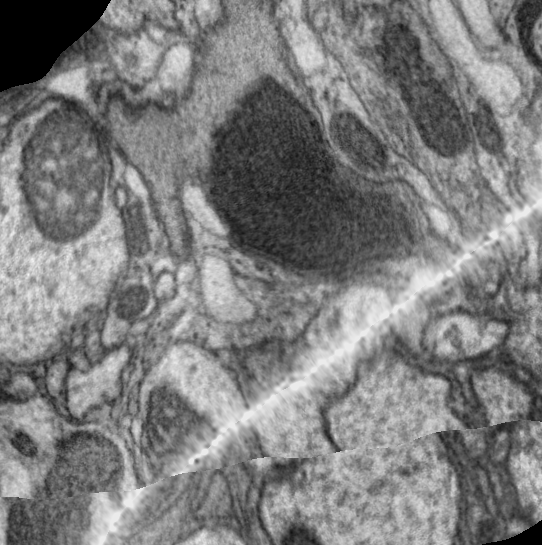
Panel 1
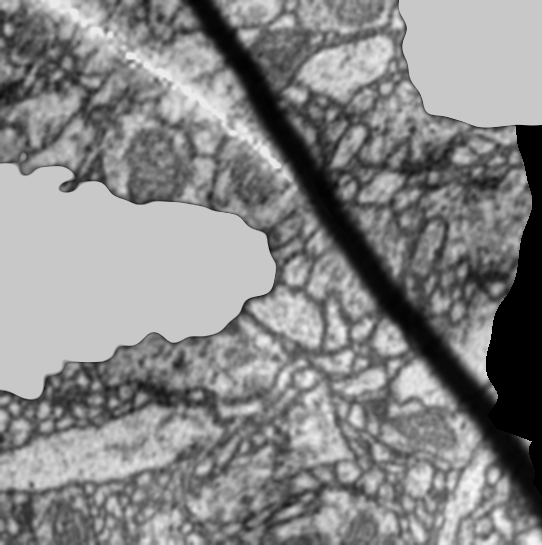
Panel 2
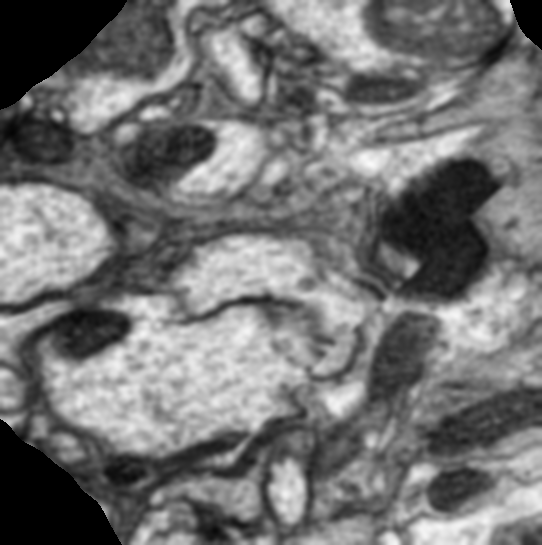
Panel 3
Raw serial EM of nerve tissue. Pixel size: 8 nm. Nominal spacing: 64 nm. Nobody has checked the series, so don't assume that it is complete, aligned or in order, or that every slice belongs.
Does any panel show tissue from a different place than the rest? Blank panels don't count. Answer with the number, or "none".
2

